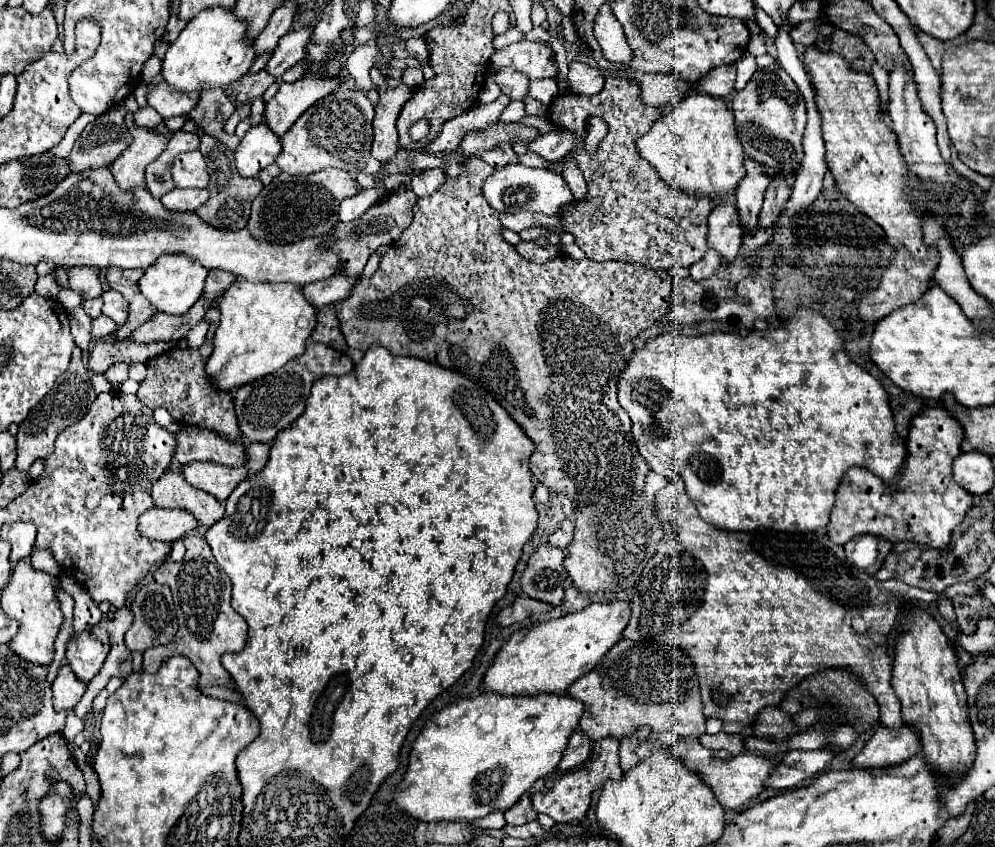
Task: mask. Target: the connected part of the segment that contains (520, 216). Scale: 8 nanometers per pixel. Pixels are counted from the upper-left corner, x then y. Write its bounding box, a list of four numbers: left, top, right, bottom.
[500,212,558,232]

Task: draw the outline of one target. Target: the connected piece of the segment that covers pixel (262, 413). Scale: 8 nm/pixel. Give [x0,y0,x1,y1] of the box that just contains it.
[234,342,354,442]

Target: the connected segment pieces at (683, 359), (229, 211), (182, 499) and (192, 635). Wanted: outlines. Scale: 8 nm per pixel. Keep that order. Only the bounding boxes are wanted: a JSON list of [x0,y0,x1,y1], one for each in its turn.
[[618,306,906,532],[196,134,262,230],[152,470,224,528],[142,534,246,688]]

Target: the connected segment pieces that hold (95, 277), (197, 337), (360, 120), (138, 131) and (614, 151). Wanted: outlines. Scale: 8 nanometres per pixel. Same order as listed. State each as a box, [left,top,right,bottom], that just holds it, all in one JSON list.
[[70,268,102,300],[184,318,208,350],[276,88,374,176],[112,128,168,190],[548,76,714,285]]

